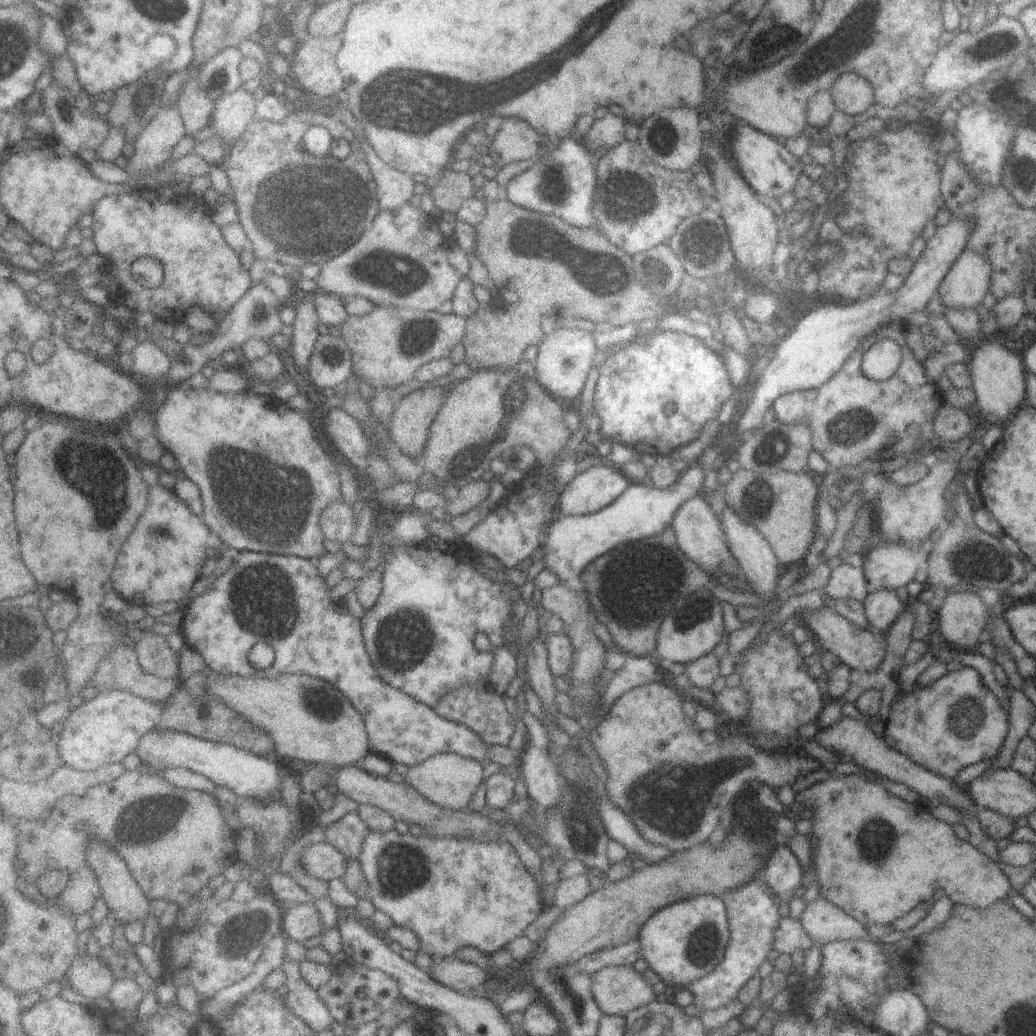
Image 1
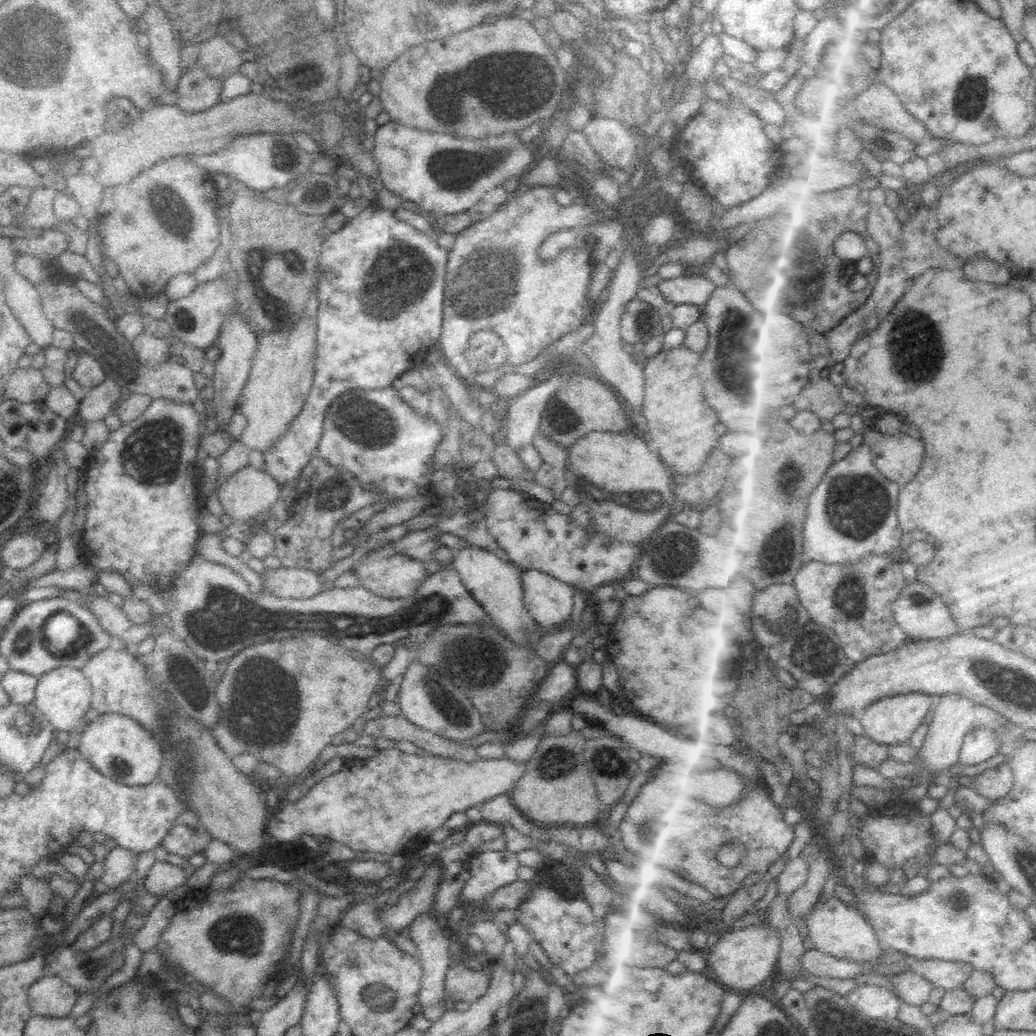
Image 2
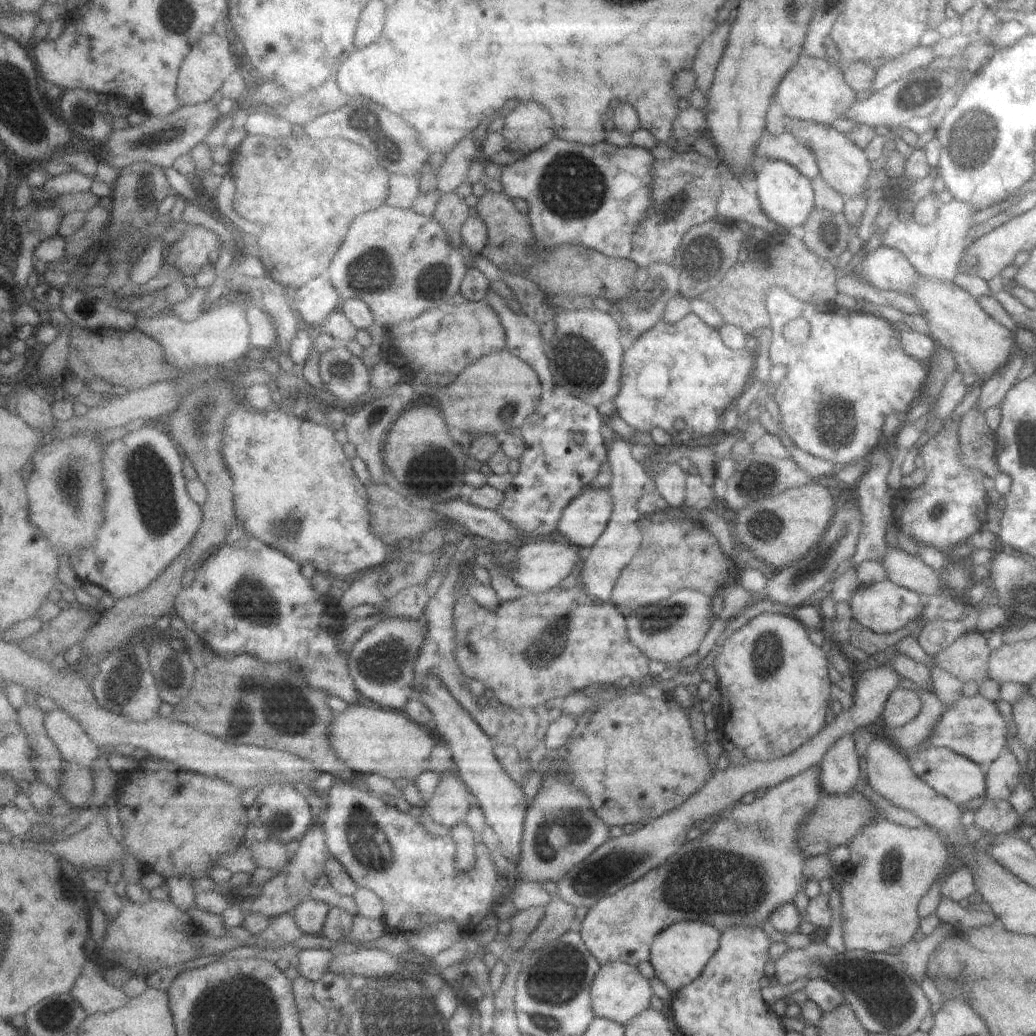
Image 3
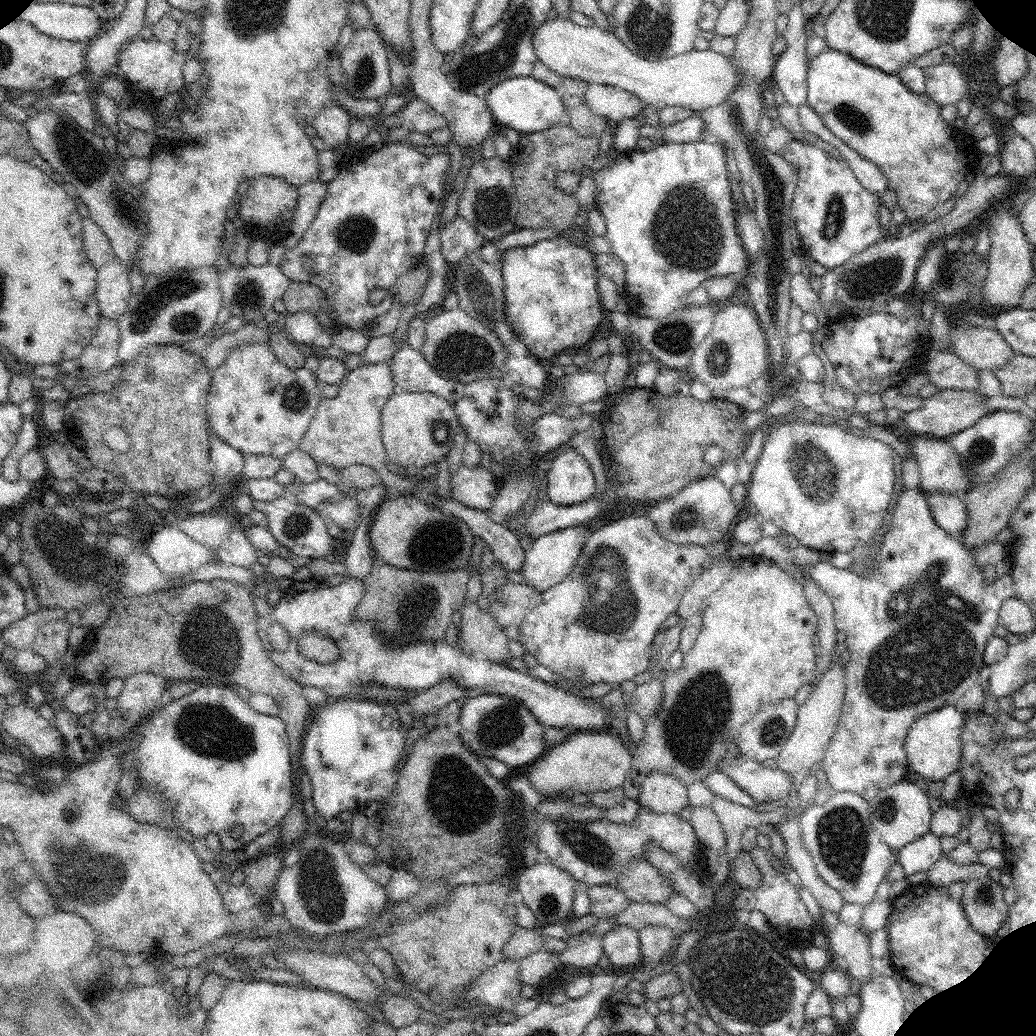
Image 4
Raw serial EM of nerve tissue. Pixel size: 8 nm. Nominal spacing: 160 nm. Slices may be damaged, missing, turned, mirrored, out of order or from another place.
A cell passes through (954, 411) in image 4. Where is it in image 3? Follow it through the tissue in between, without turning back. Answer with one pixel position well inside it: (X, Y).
(901, 705)

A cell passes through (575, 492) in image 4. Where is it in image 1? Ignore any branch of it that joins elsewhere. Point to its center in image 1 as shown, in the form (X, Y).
(600, 487)

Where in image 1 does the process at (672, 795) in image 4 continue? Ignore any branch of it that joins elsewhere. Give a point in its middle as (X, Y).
(448, 780)

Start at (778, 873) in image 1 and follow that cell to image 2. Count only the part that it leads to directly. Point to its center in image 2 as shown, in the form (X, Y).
(184, 840)

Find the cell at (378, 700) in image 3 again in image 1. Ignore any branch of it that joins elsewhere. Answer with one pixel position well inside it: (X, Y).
(421, 636)

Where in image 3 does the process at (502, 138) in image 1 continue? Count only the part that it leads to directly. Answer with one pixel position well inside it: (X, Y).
(529, 126)

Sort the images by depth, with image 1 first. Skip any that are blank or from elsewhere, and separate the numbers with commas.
1, 2, 3, 4

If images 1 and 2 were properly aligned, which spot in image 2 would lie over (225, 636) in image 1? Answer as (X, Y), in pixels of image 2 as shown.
(357, 253)

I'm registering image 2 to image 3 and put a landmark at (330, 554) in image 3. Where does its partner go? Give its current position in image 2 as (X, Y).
(453, 344)

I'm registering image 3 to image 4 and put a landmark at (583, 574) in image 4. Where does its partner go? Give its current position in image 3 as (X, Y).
(531, 603)

